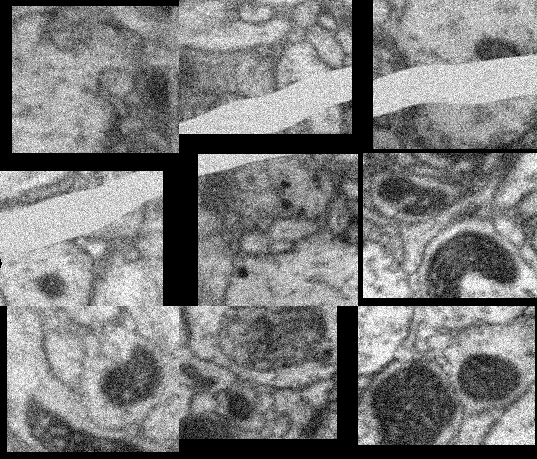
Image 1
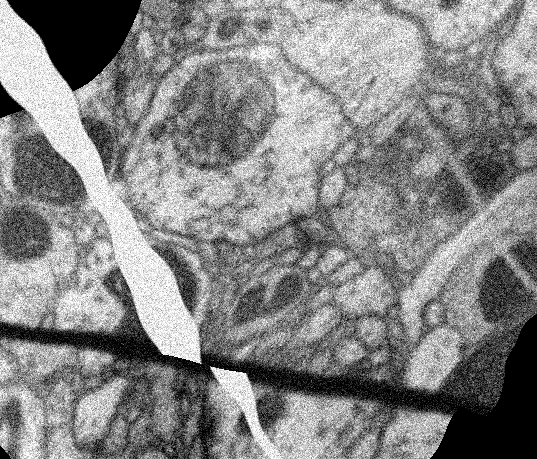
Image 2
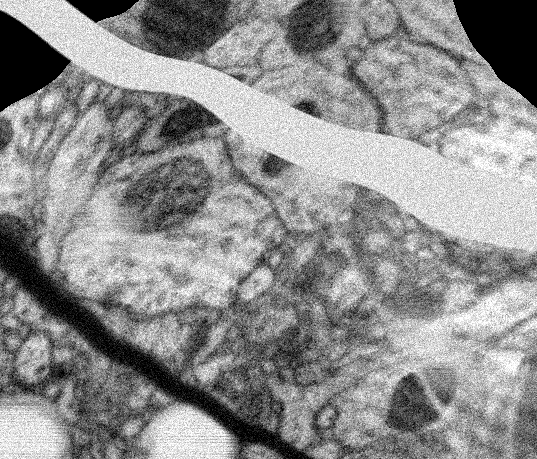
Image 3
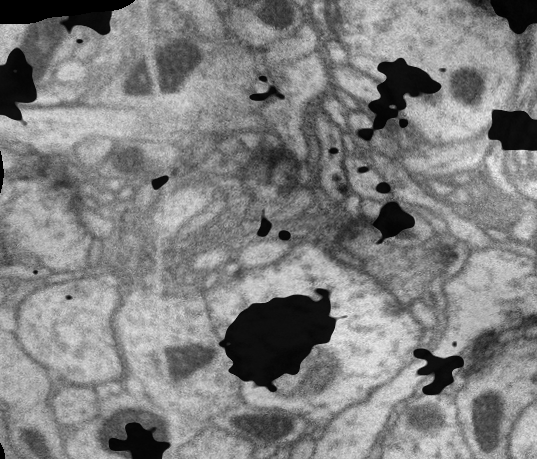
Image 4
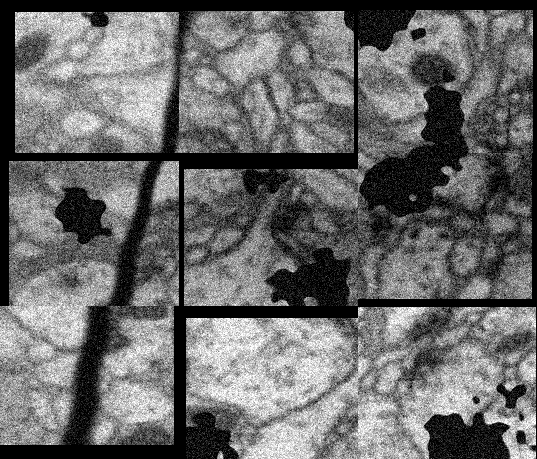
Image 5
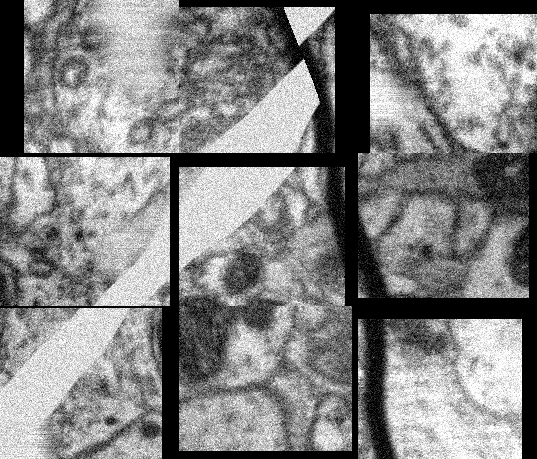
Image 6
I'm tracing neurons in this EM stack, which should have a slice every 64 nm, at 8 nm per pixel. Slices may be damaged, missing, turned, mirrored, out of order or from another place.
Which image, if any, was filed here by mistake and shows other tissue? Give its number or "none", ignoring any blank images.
6

